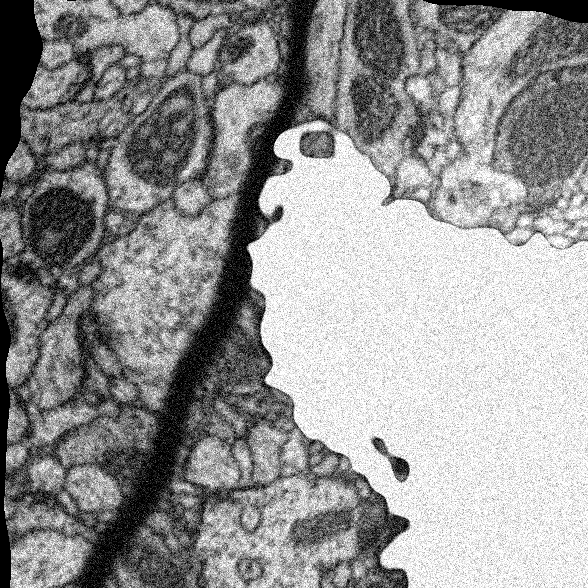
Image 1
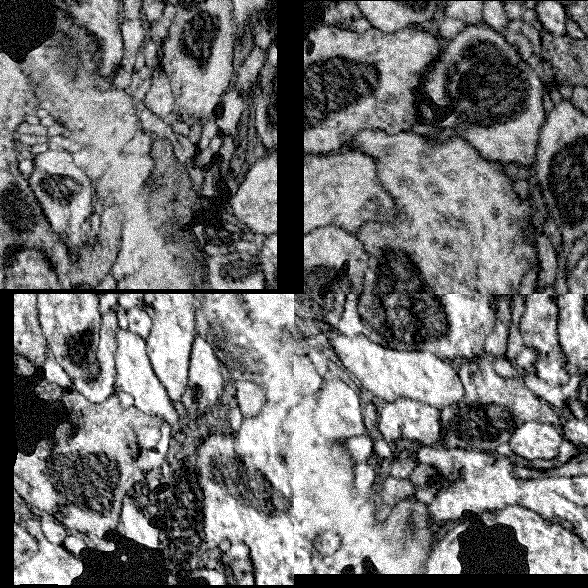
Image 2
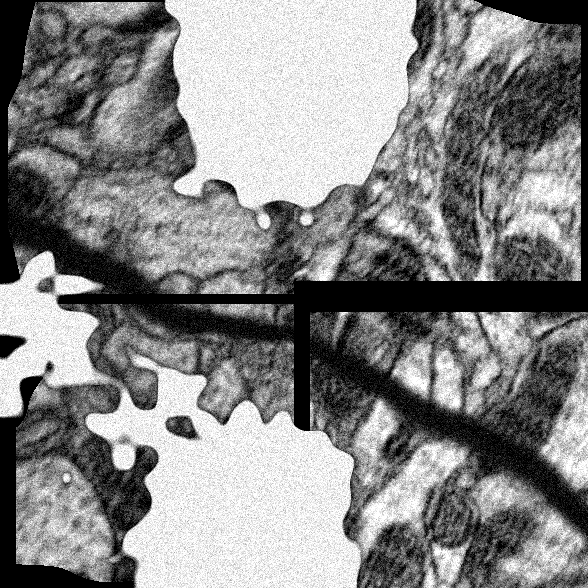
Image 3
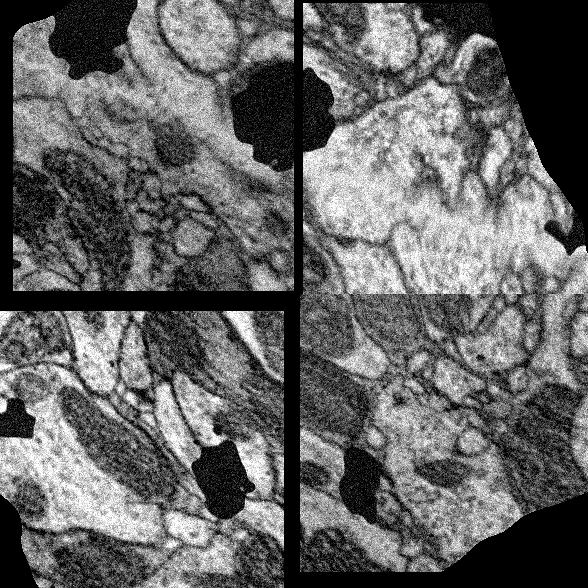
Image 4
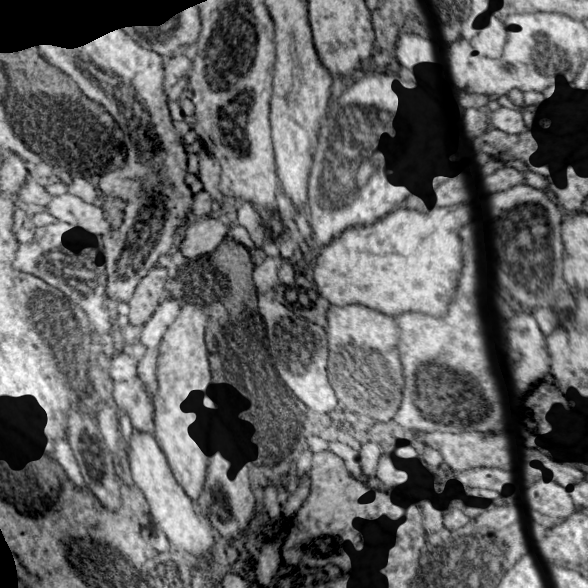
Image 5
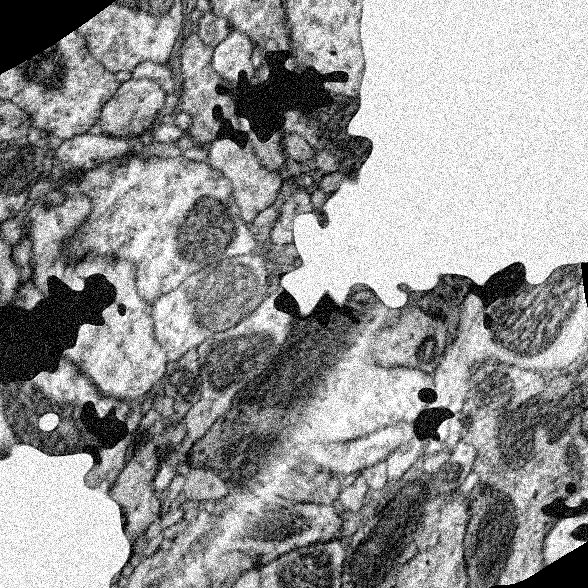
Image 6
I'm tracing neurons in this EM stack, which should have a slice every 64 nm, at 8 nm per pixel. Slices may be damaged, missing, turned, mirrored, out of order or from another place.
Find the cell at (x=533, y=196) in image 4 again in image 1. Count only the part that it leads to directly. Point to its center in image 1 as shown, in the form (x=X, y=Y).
(x=60, y=362)

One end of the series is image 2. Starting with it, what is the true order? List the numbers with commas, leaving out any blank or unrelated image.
2, 1, 5, 6, 3, 4

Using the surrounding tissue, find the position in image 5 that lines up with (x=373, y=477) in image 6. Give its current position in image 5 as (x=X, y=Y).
(x=125, y=359)

